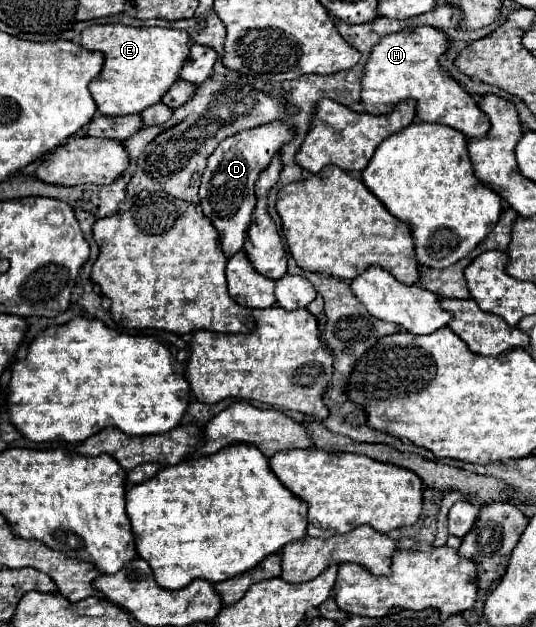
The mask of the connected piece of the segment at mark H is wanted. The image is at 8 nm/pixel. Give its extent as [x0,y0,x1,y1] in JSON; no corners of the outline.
[361,27,489,137]

